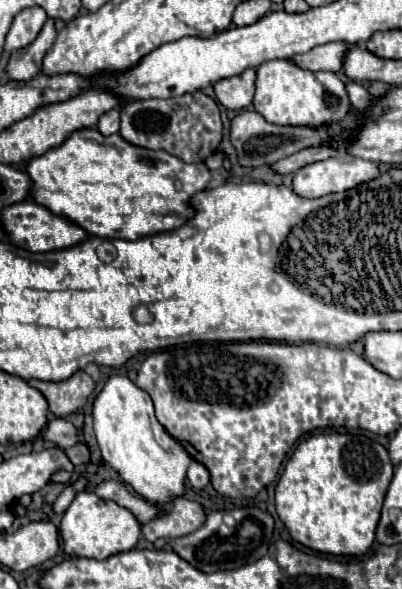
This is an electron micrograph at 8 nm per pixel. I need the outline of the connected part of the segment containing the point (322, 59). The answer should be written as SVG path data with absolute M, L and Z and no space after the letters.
M327 43L319 45L303 55L291 57L291 61L307 71L341 71L347 43Z

